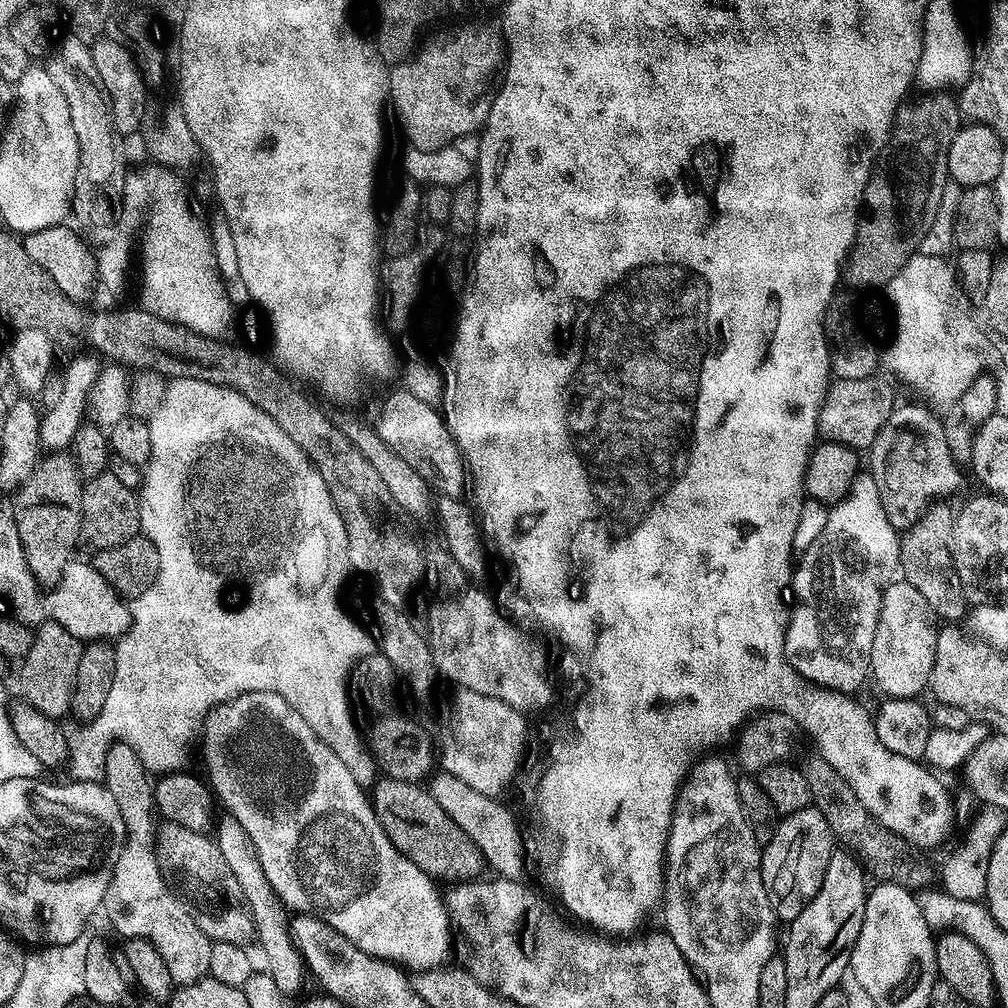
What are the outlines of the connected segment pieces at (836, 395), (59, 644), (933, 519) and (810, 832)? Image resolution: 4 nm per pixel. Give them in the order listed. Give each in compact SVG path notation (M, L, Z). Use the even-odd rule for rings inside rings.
M881 378L871 380L836 380L824 396L824 405L820 408L819 435L825 441L844 444L847 448L867 450L872 447L874 438L886 426L886 422L897 407L898 400L892 397L892 388ZM840 406L847 410L840 414Z
M46 621L35 629L29 655L23 657L18 674L7 677L7 691L11 697L22 696L29 707L42 715L60 720L70 711L74 692L78 663L84 646L77 638L71 636L64 627L54 621Z
M951 503L933 504L912 528L900 537L900 570L903 579L908 581L930 606L930 610L944 622L956 622L960 611L966 608L962 585L951 562L950 538L956 517Z
M813 806L785 815L773 827L770 842L763 845L760 853L760 873L777 921L790 922L798 918L810 898L818 894L822 878L826 878L826 866L830 866L830 854L834 850L832 842L834 835L826 818Z

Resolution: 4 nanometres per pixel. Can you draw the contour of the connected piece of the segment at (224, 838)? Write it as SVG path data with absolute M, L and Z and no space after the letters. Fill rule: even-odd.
M227 814L217 815L214 820L214 839L222 850L222 858L226 858L226 866L230 866L230 874L234 874L234 878L238 878L238 886L242 886L246 911L254 925L254 932L256 928L256 940L264 951L264 960L268 963L265 964L266 970L270 978L274 978L274 986L278 986L285 994L298 991L304 984L304 976L306 980L304 959L294 946L292 937L288 935L286 920L280 917L281 902L270 882L266 882L266 874L262 874L262 866L246 830L237 818Z

